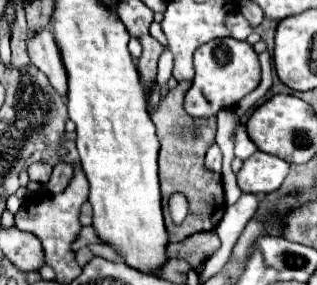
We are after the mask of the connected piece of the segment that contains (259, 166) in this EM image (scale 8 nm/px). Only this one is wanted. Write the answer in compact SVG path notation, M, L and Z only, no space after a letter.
M256 151L252 157L244 161L242 169L236 173L236 179L238 179L238 187L244 193L266 195L280 189L286 175L288 175L286 161L282 161L280 157Z

